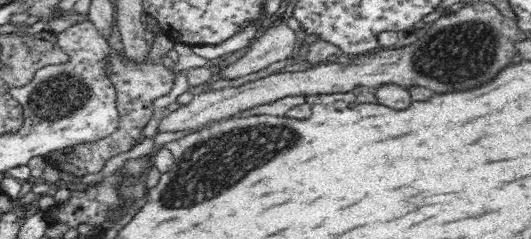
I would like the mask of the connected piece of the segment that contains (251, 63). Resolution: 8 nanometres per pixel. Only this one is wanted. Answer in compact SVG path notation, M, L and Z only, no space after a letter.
M282 23L275 27L268 27L264 34L248 46L248 51L234 63L220 70L222 79L236 79L243 75L256 73L276 61L288 59L294 53L294 43L298 37L288 24Z

